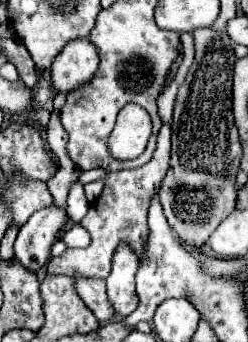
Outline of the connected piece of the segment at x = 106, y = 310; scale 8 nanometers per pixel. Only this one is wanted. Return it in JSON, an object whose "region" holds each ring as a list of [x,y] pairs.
{"region":[[[77,277],[75,279],[75,291],[85,301],[85,305],[95,313],[95,317],[99,321],[107,321],[109,317],[113,317],[113,307],[107,301],[103,279]]]}

